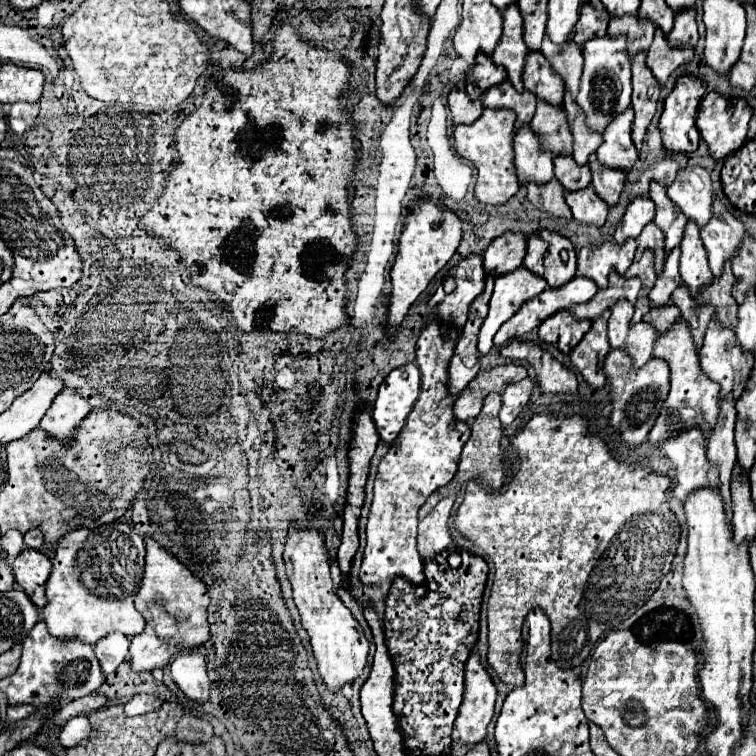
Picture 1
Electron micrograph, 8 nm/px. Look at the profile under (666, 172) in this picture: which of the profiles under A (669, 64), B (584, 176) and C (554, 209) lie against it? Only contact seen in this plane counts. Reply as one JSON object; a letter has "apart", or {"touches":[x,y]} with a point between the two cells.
{"A":"apart","B":"apart","C":"apart"}

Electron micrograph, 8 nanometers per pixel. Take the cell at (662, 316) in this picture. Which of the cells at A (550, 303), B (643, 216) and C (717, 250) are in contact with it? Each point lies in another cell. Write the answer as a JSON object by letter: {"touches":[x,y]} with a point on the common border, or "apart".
{"A":"apart","B":"apart","C":"apart"}

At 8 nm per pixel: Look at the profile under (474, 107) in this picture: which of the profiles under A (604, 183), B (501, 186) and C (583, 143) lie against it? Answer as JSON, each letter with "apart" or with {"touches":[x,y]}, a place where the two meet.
{"A":"apart","B":{"touches":[471,122]},"C":"apart"}

